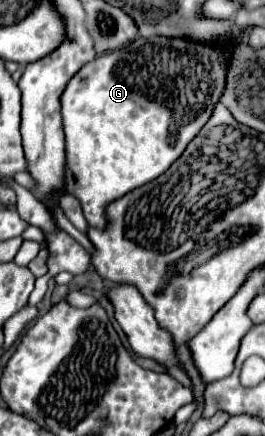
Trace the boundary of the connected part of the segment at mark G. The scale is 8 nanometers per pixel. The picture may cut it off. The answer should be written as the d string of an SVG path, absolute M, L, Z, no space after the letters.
M137 37L123 49L95 57L71 77L61 95L67 153L61 191L73 193L79 199L89 227L105 229L109 203L157 179L183 155L187 145L199 135L213 115L213 107L217 103L215 89L225 87L223 77L227 75L229 61L233 59L231 49L235 45L237 37L221 37L215 45L205 41L195 43L187 37Z

